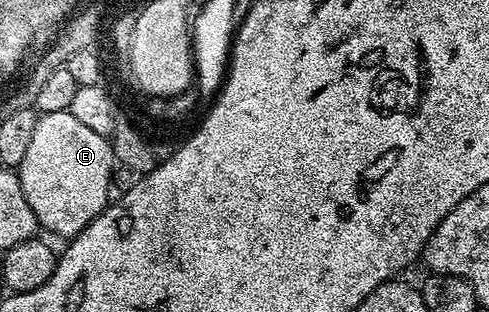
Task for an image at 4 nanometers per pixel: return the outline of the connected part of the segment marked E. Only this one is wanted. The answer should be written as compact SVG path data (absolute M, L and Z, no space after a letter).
M54 111L42 113L36 118L34 135L30 138L30 147L26 150L26 159L18 166L18 176L22 183L22 195L34 211L37 226L41 230L49 229L63 239L77 237L86 226L110 204L108 188L112 185L112 165L114 158L109 138L90 131L83 123L78 123L72 113Z

